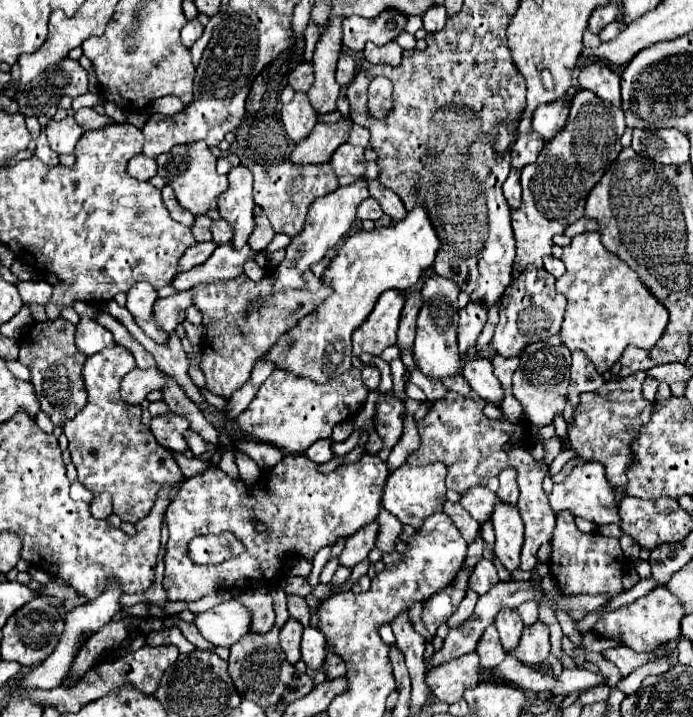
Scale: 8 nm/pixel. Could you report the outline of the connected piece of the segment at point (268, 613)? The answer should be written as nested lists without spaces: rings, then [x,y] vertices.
[[[248,590],[238,596],[240,604],[246,606],[252,614],[250,630],[256,634],[264,634],[274,626],[274,610],[272,610],[272,596],[268,592],[248,596]]]

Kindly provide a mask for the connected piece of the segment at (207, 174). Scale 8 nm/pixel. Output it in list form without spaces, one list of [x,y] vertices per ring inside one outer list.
[[[204,142],[196,144],[182,144],[174,146],[168,154],[160,154],[158,162],[158,176],[174,190],[176,200],[182,208],[190,210],[194,216],[206,214],[208,210],[216,210],[218,196],[228,190],[228,178],[216,172],[216,158]]]

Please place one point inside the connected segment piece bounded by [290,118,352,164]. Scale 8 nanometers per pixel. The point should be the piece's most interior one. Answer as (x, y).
(325, 138)

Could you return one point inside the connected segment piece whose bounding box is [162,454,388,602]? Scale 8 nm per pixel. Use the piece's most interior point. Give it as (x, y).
(303, 510)

